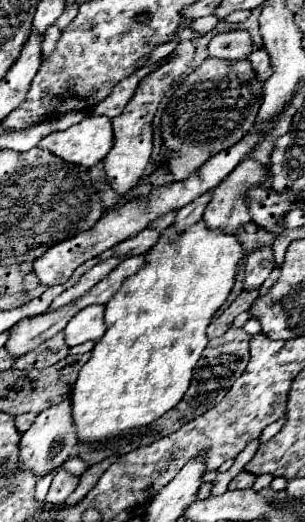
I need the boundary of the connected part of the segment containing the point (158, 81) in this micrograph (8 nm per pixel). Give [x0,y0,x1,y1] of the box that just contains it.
[103,41,195,195]

